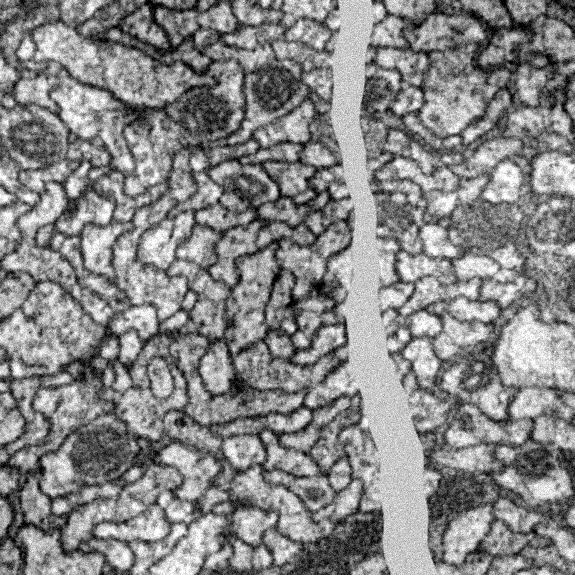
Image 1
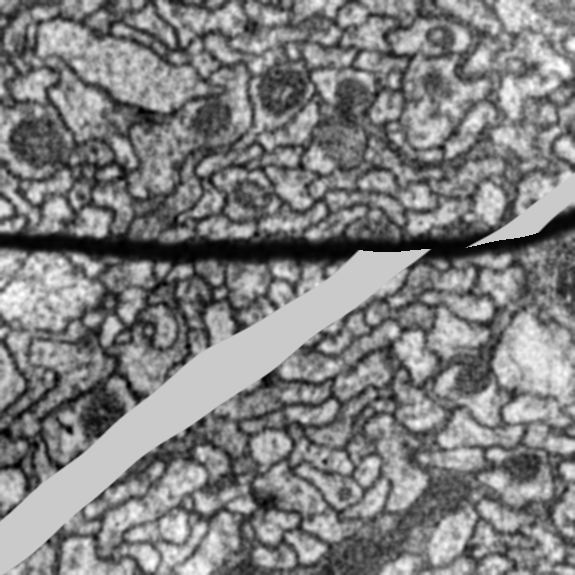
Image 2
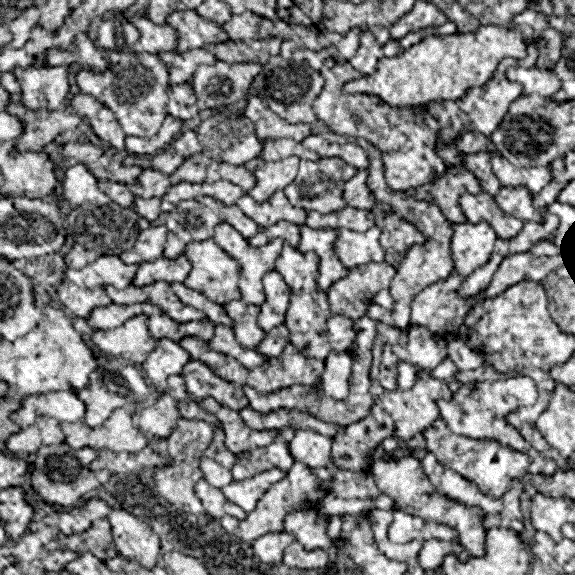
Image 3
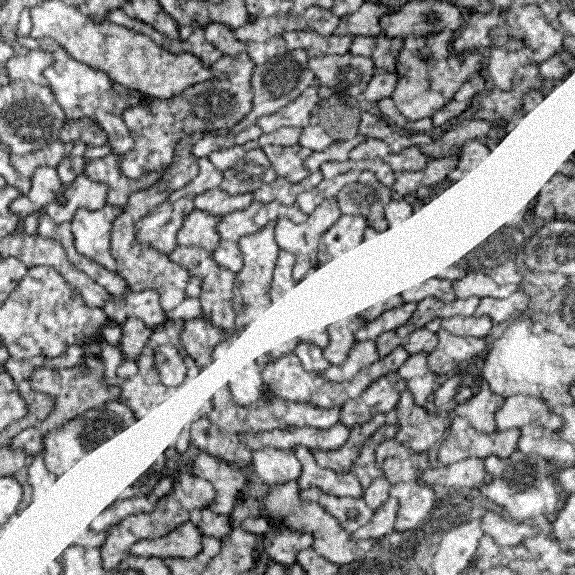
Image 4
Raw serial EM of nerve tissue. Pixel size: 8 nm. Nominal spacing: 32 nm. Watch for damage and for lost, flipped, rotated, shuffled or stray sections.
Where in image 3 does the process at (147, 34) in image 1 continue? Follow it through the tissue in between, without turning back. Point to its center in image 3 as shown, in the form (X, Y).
(423, 15)

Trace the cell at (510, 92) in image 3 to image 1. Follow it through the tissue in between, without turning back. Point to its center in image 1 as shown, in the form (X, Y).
(87, 112)

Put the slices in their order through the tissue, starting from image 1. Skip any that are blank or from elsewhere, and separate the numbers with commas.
1, 4, 2, 3

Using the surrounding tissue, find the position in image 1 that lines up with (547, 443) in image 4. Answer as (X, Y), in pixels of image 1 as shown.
(561, 434)

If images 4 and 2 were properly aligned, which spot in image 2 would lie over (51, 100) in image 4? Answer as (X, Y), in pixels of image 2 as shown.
(59, 123)

